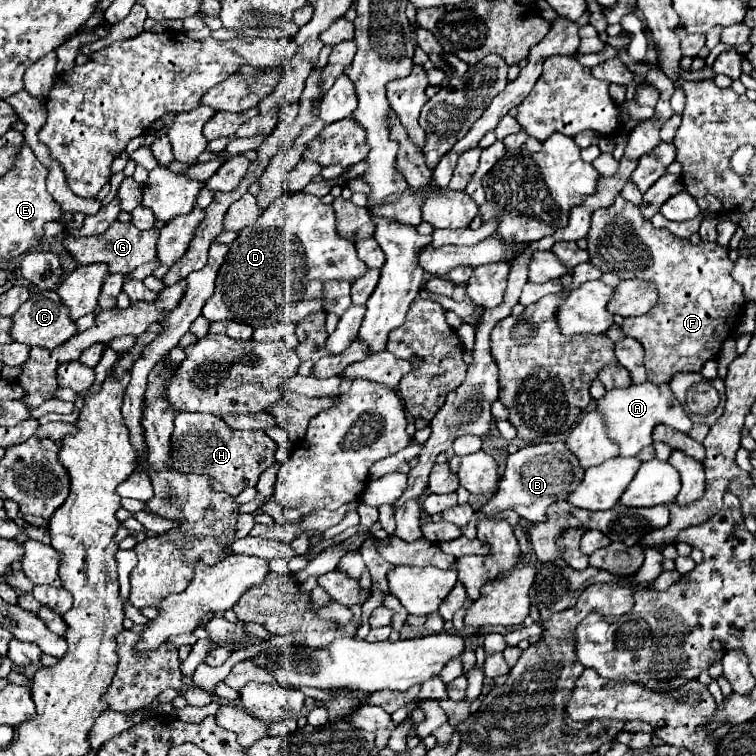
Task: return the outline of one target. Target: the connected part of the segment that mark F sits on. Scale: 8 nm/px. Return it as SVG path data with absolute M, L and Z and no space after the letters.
M616 195L614 203L606 209L596 209L592 213L592 225L588 231L588 253L590 261L604 273L616 273L620 279L642 279L652 281L658 289L658 303L642 317L628 317L622 325L622 331L628 337L634 337L644 347L644 365L648 381L660 385L668 383L674 373L680 371L700 371L708 359L716 359L722 347L722 341L732 333L738 313L744 307L742 285L738 285L730 271L732 261L728 249L718 243L700 241L692 245L688 239L672 235L668 229L656 229L650 221L644 221L640 209L628 203L622 195Z

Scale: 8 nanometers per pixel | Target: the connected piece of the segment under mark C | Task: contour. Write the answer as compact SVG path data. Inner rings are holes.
M56 291L32 293L30 299L12 315L12 321L14 321L12 331L10 331L12 339L28 347L40 345L46 349L54 349L78 333L76 323L68 319L68 307L60 301L60 295Z

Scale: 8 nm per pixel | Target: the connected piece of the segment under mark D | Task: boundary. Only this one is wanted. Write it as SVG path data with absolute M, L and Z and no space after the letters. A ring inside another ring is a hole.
M302 191L296 195L282 195L262 213L262 217L252 227L242 229L236 241L230 245L226 261L222 263L216 277L216 291L206 301L202 315L208 321L240 321L252 327L274 325L278 321L298 323L304 317L324 309L324 285L328 281L348 281L352 285L366 273L368 267L364 263L370 269L380 269L384 265L384 253L372 237L356 241L354 247L352 241L336 233L334 209L330 205L324 205L316 195Z

